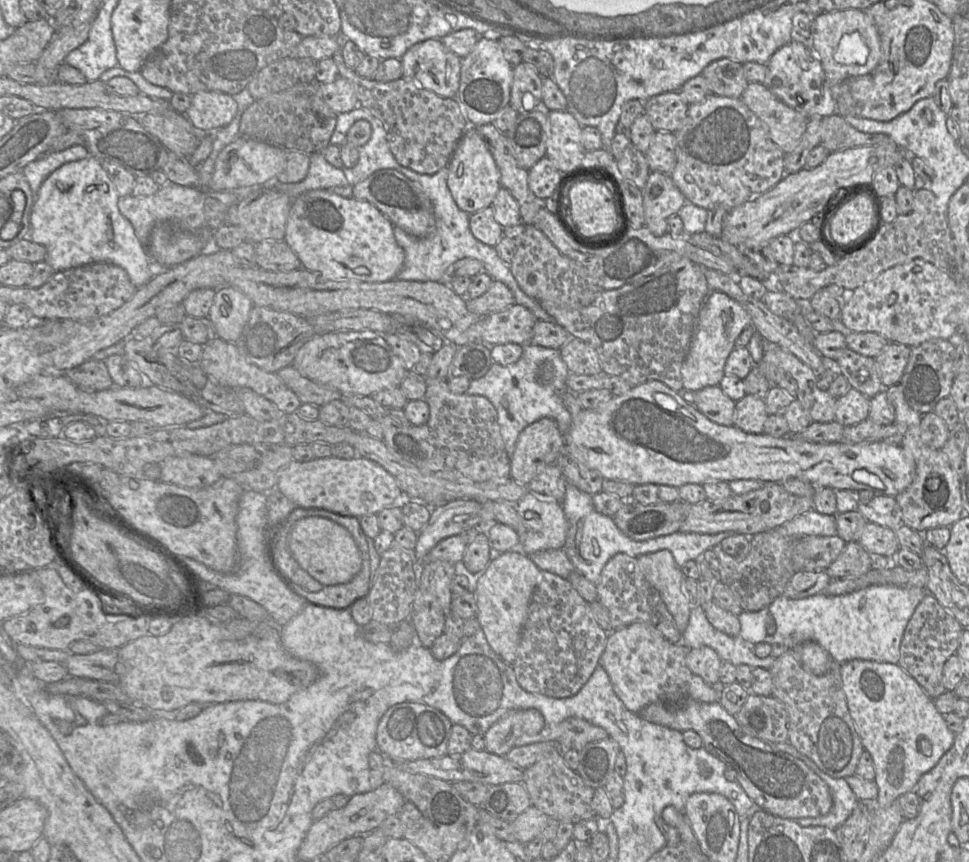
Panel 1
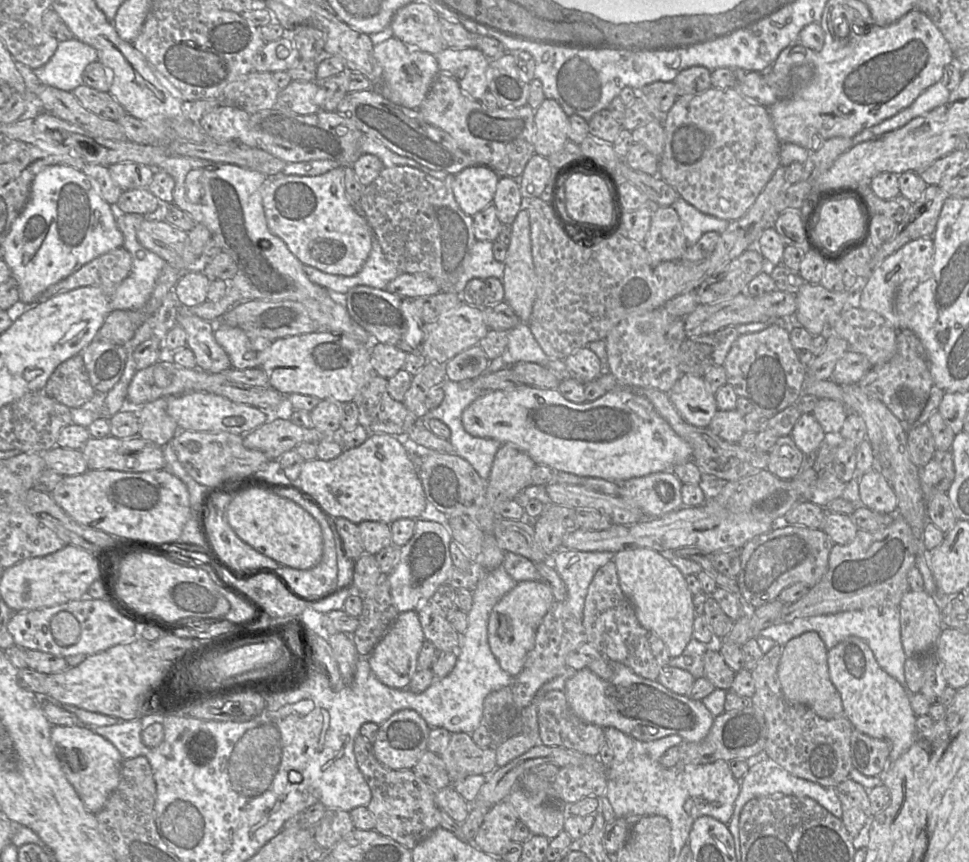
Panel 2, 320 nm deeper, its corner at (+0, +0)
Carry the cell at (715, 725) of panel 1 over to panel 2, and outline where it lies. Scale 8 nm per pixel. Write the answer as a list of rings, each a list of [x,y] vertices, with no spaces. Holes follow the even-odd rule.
[[[619,662],[609,663],[613,668],[610,679],[602,679],[588,668],[583,668],[566,681],[563,692],[579,718],[602,728],[616,728],[643,742],[670,735],[681,736],[686,742],[698,742],[707,736],[715,717],[701,700],[677,694],[657,680],[635,674]]]

